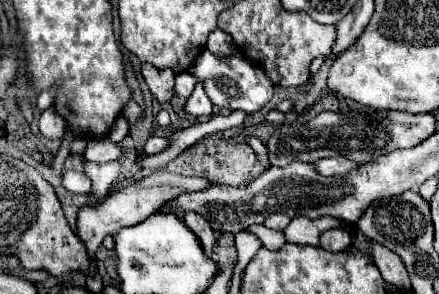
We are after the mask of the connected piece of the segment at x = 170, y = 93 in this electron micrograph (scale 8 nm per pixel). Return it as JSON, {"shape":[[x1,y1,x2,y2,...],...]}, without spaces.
{"shape":[[142,65,142,75,144,75,152,95,160,103,166,103,168,99,174,97,174,73,172,73,172,69,160,71,154,65]]}

